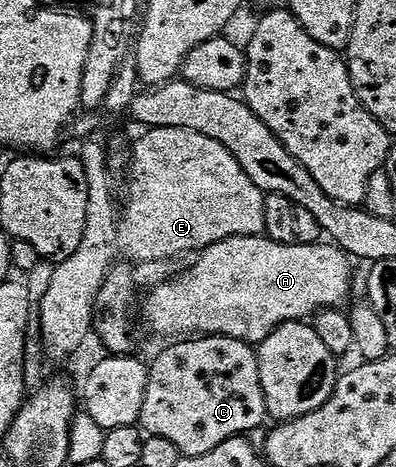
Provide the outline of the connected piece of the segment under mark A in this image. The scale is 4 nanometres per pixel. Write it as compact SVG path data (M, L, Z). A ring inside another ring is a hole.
M265 235L260 237L229 237L220 243L209 245L207 249L201 250L197 254L196 260L198 262L191 269L184 270L179 277L174 277L171 281L160 282L147 295L146 301L144 297L140 305L140 313L144 318L145 328L147 325L152 332L159 333L162 337L170 337L166 339L186 339L191 335L209 335L212 337L231 337L237 341L244 341L247 345L257 347L262 344L264 339L268 339L268 335L272 335L272 331L276 331L282 325L287 325L289 321L310 319L322 309L337 309L345 306L345 301L350 297L350 284L354 281L354 273L350 270L351 258L333 243L319 243L317 245L300 245L295 243L285 245L284 243L276 243L271 237Z

